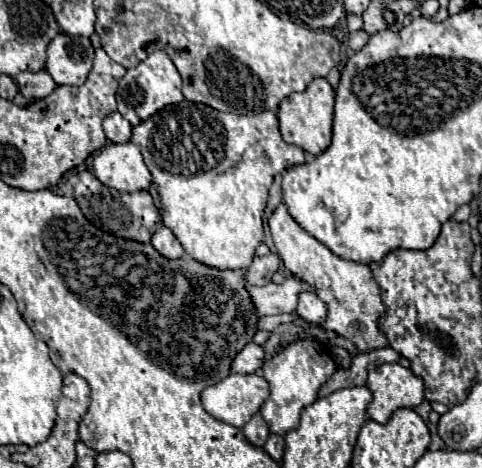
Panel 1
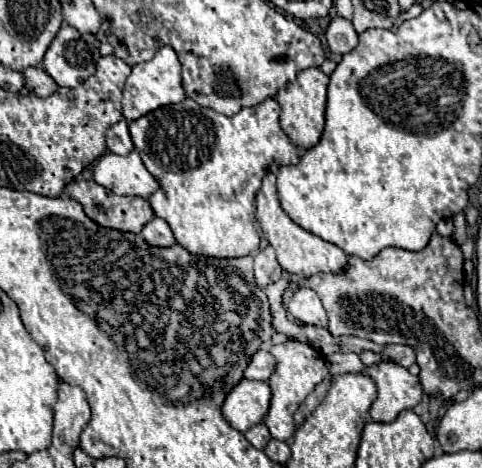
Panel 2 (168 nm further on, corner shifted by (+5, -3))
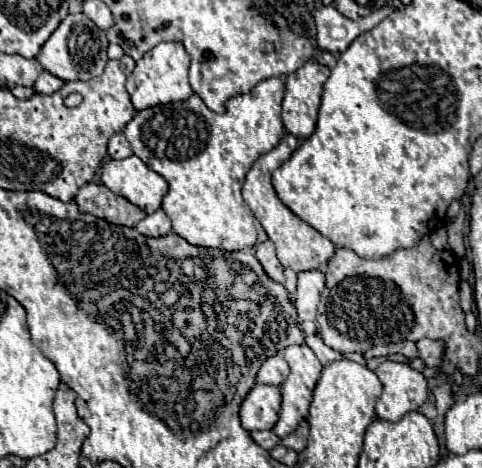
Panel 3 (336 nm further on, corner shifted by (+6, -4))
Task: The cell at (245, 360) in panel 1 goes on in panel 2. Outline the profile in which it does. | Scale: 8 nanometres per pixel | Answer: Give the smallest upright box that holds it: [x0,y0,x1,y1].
[243,350,275,380]

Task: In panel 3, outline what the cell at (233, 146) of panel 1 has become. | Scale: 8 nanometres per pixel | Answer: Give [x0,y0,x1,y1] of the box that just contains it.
[124,77,284,251]

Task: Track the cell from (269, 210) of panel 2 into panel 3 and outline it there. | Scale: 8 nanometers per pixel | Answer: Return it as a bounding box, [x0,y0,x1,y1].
[242,133,334,271]

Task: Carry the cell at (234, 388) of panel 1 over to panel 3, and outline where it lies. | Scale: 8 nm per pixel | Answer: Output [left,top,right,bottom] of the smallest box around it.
[240,385,282,431]

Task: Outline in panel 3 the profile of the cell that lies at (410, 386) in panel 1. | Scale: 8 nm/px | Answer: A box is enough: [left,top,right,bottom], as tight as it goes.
[376,361,428,421]

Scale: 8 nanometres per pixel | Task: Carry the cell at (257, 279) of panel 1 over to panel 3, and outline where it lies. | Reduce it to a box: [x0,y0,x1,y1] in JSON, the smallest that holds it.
[256,239,284,283]

